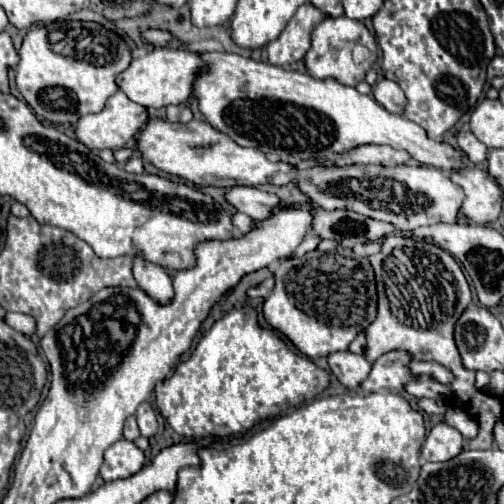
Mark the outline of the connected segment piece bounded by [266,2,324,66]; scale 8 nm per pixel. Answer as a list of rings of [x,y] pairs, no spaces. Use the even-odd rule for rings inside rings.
[[[308,2],[302,4],[282,34],[266,46],[268,62],[274,66],[286,66],[302,60],[310,48],[310,32],[322,18],[324,14],[318,8]]]

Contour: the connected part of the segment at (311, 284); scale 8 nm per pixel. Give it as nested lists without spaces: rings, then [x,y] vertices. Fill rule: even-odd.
[[[312,250],[302,258],[282,260],[274,270],[274,276],[276,286],[264,302],[264,318],[272,324],[272,328],[286,334],[308,358],[348,350],[350,342],[376,318],[378,296],[372,266],[368,258],[362,258],[350,250]]]

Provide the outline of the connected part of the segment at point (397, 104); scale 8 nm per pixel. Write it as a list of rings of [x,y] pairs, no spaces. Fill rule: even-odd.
[[[386,78],[380,80],[374,86],[374,98],[376,98],[378,104],[382,104],[392,114],[402,114],[404,112],[406,96],[404,96],[402,88],[392,80],[386,80]]]

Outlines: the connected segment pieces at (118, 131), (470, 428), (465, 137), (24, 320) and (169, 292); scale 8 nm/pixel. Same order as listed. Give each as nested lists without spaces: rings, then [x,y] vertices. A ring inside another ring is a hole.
[[[116,92],[106,100],[106,106],[98,112],[98,114],[88,114],[82,116],[76,124],[74,124],[74,134],[76,138],[92,148],[92,150],[102,150],[102,148],[110,148],[110,150],[118,150],[124,144],[128,144],[138,132],[140,128],[148,122],[148,112],[144,106],[128,100],[124,96],[124,92]]]
[[[448,408],[444,414],[444,422],[454,426],[464,438],[474,438],[478,434],[478,424],[460,408]]]
[[[460,132],[460,134],[458,134],[458,146],[460,146],[460,150],[468,156],[470,162],[480,164],[480,162],[486,160],[488,148],[486,148],[472,132]]]
[[[8,312],[4,320],[6,320],[6,324],[8,324],[10,328],[14,328],[14,330],[18,330],[18,332],[26,334],[26,336],[32,336],[32,334],[36,332],[36,322],[34,322],[34,318],[32,318],[32,316],[28,316],[28,314]]]
[[[134,258],[134,278],[152,300],[158,304],[170,304],[174,290],[172,290],[172,278],[166,274],[164,268],[146,262],[144,258]]]

